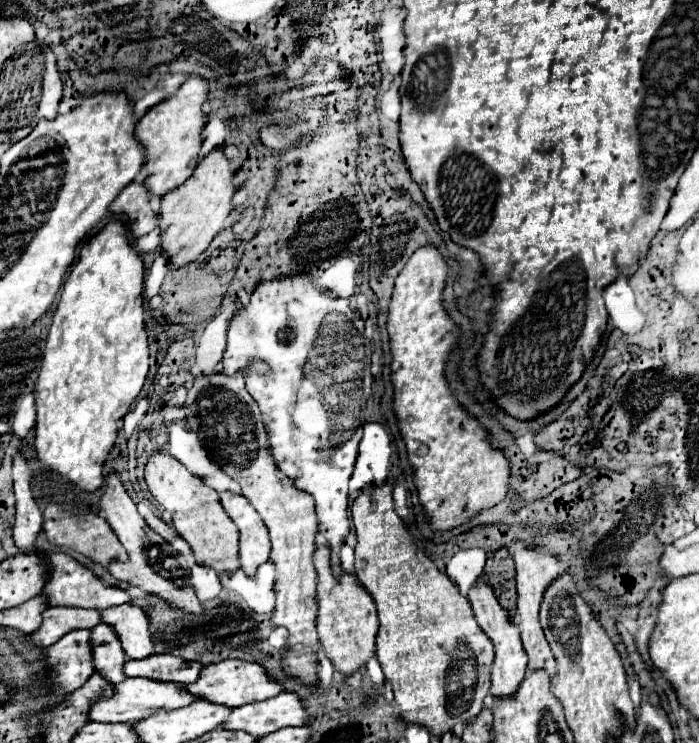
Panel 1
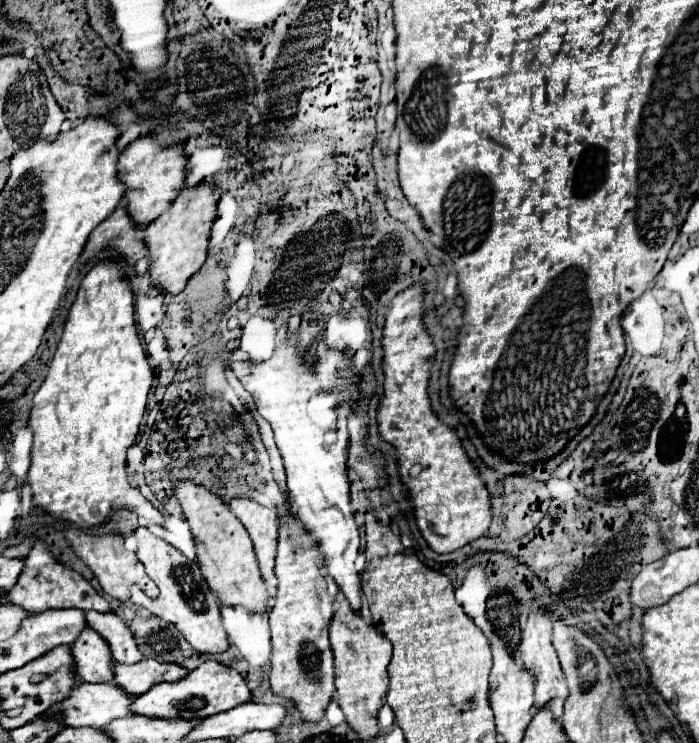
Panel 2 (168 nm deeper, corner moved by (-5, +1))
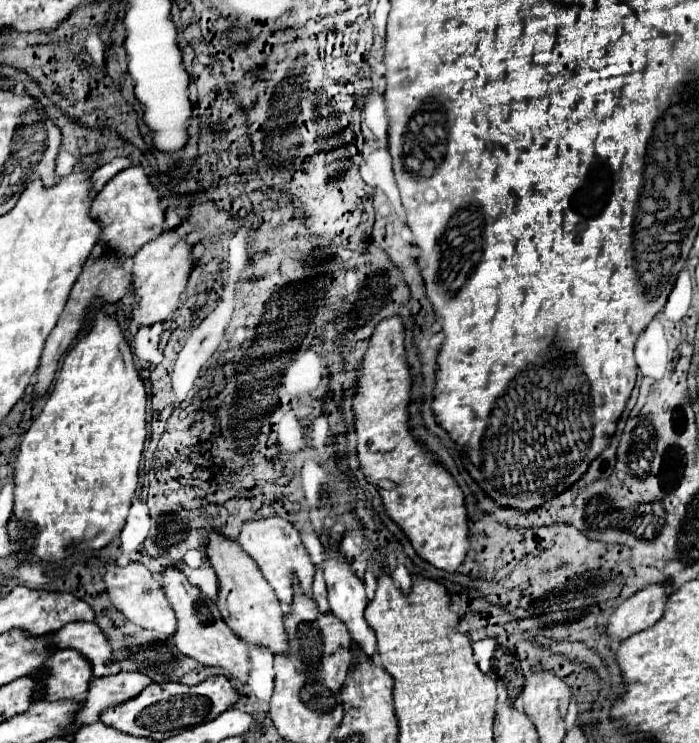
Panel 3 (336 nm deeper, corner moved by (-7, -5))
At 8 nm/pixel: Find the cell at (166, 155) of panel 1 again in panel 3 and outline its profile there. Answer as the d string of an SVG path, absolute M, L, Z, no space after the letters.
M141 164L129 166L121 170L117 176L113 176L105 184L105 188L95 196L91 214L101 222L103 232L99 236L99 242L103 244L103 248L113 250L121 256L133 256L135 250L139 250L151 238L157 238L163 232L165 222L161 198L157 190L151 186L149 176L145 174Z

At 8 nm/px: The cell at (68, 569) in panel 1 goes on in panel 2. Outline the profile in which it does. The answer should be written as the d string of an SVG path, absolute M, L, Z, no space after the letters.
M35 542L29 558L25 560L25 566L21 570L21 576L17 584L1 598L1 604L13 604L21 606L23 610L35 614L45 612L51 608L79 608L79 610L97 610L97 612L109 612L109 602L95 592L95 588L75 570L65 568L61 562L53 560L47 546L43 542Z

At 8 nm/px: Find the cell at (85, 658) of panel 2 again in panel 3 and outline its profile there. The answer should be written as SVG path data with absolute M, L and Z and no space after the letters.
M73 648L55 652L41 668L33 670L33 674L39 672L47 674L47 682L43 686L45 700L85 698L83 694L87 694L89 682L93 678L89 660Z

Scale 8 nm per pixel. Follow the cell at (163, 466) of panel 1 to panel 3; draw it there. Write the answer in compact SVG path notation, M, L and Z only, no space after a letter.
M213 530L209 534L207 544L207 558L219 578L219 592L217 592L217 606L231 630L239 634L239 638L251 644L263 644L271 652L287 652L287 634L283 628L283 612L279 600L267 580L263 578L259 566L245 554L237 540L223 536L221 532Z

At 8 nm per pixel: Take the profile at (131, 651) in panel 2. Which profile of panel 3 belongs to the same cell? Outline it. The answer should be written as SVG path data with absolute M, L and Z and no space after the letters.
M69 622L53 634L57 648L73 646L85 658L89 658L95 676L107 676L121 672L121 662L113 660L111 642L95 622Z

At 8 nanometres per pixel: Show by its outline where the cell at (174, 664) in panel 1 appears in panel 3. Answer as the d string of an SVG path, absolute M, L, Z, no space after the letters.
M119 672L115 676L93 678L91 690L87 692L85 698L83 714L79 714L79 722L83 724L97 722L103 710L135 698L135 694L141 694L141 690L151 682L153 680L143 672Z

